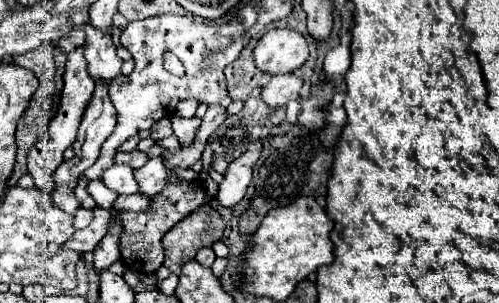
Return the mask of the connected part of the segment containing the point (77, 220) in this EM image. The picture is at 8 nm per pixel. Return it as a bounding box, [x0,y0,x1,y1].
[73,208,93,230]

